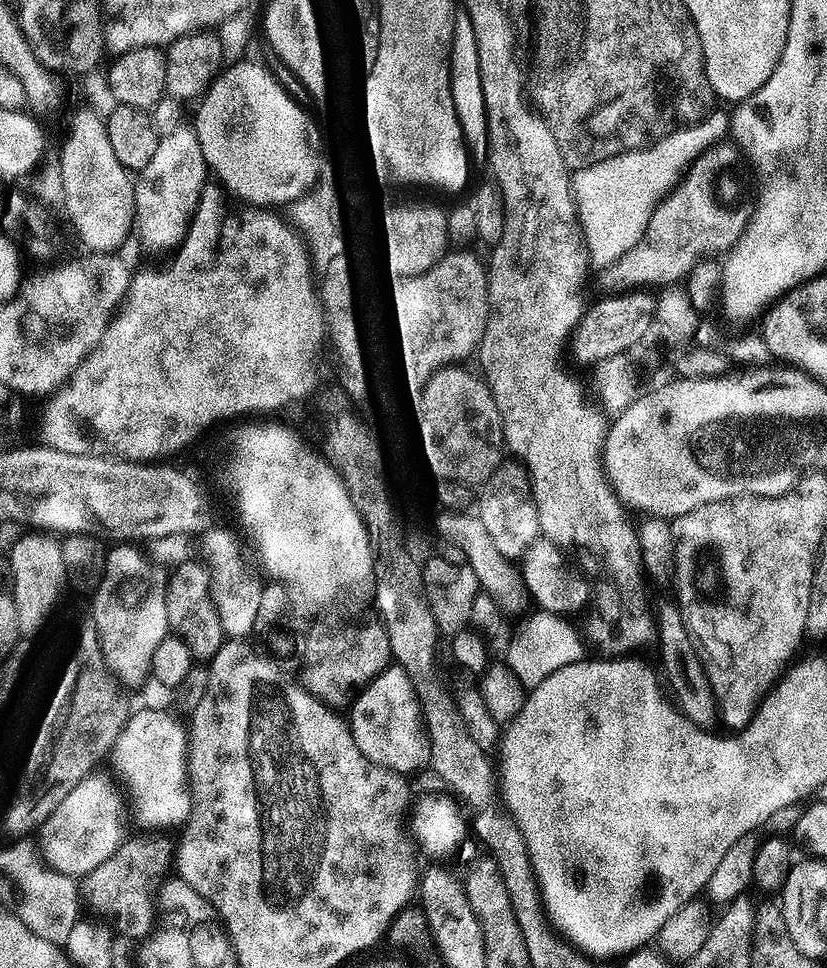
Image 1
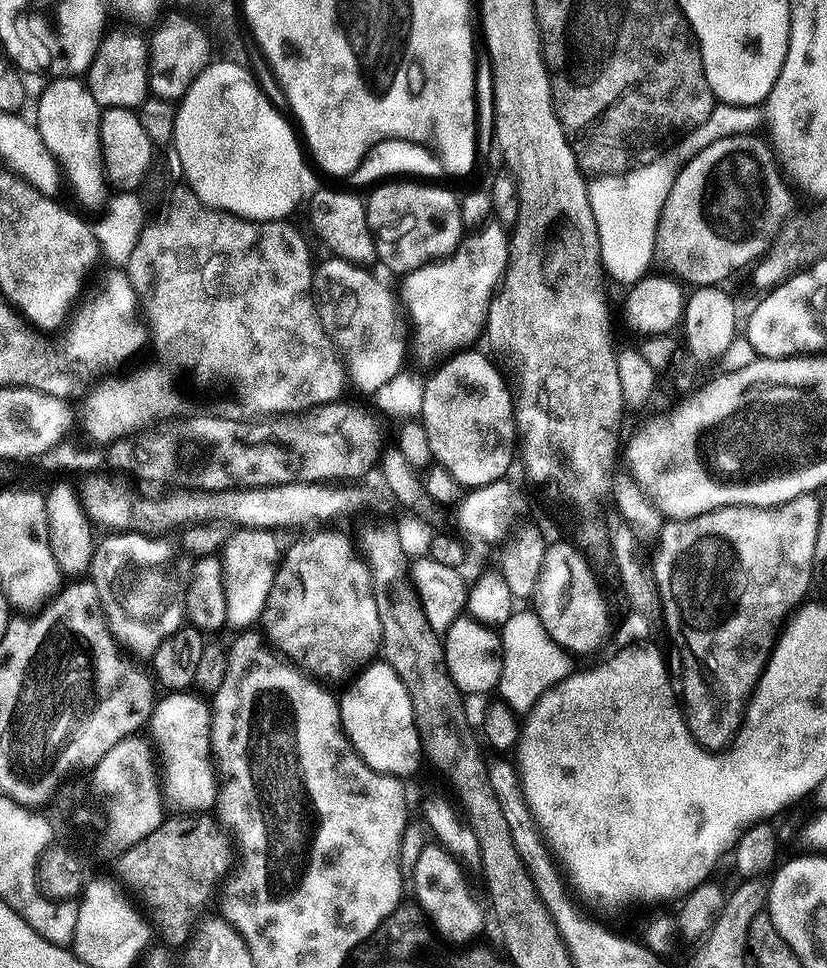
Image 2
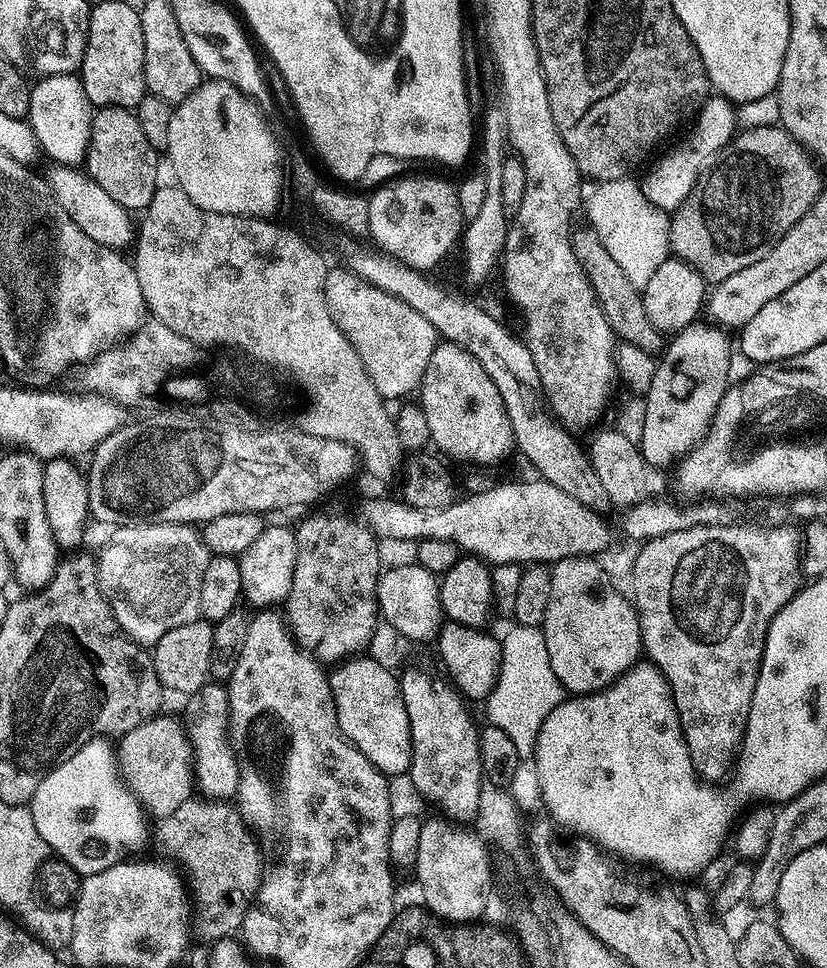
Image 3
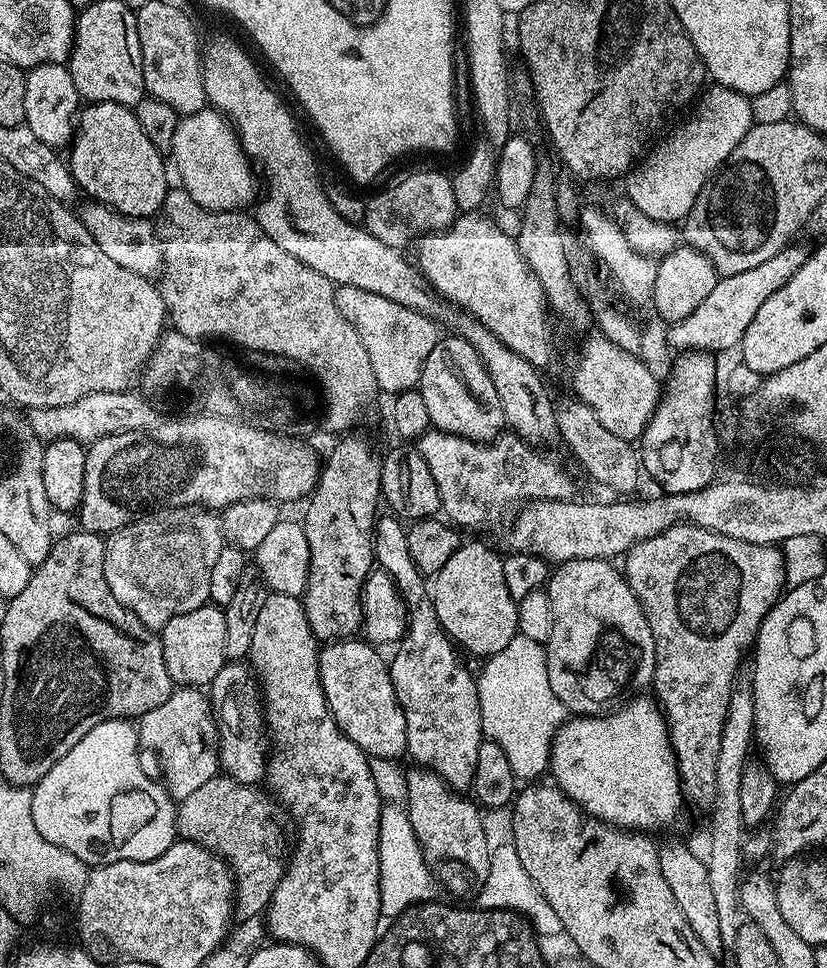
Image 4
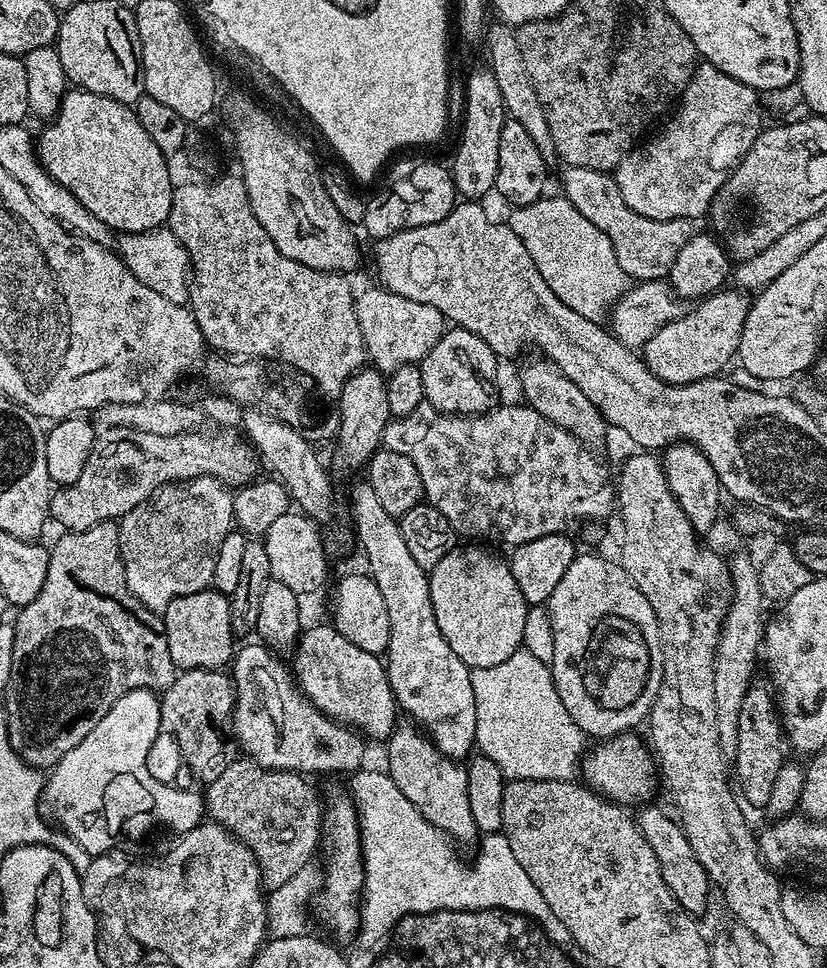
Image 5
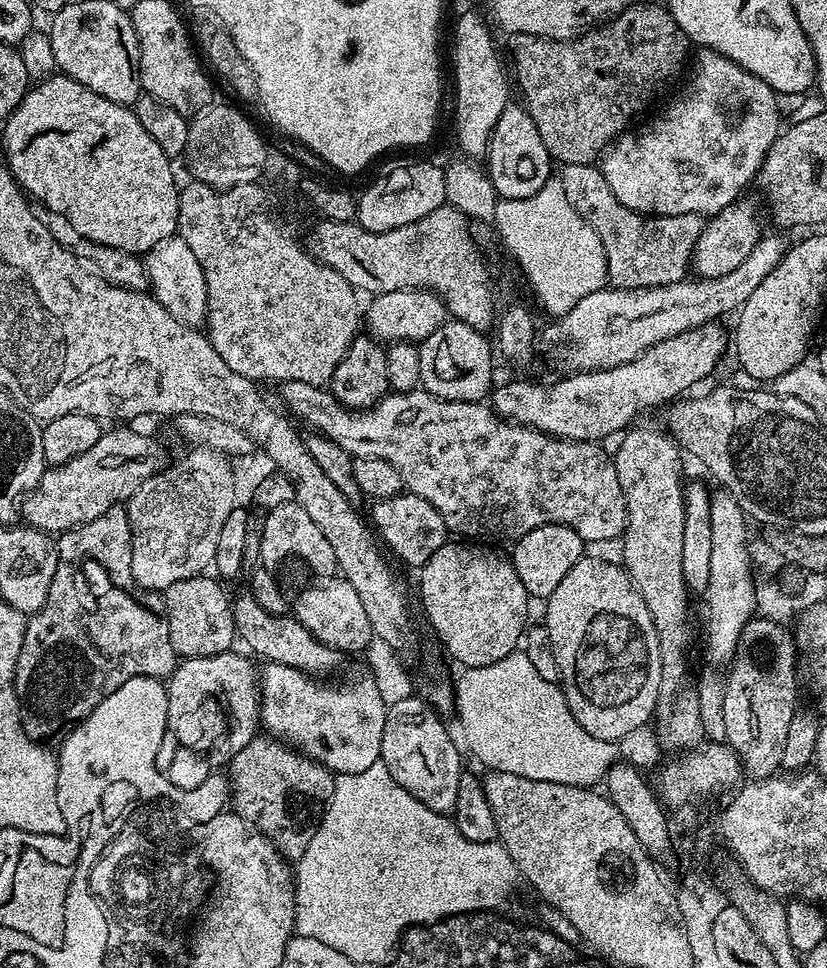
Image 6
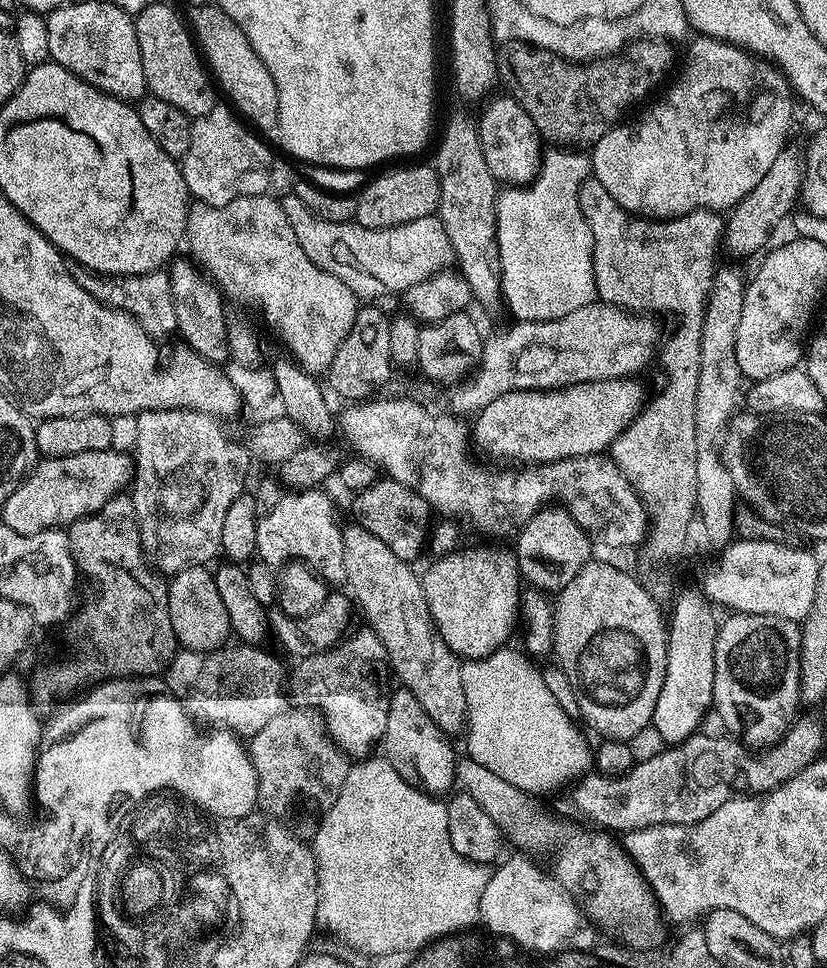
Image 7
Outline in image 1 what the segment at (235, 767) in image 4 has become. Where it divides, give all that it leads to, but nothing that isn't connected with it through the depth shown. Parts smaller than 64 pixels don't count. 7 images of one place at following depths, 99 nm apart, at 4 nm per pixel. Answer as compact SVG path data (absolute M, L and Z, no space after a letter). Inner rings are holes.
M160 708L133 711L110 753L119 783L130 801L130 812L144 828L176 828L188 823L192 794L188 786L186 728Z

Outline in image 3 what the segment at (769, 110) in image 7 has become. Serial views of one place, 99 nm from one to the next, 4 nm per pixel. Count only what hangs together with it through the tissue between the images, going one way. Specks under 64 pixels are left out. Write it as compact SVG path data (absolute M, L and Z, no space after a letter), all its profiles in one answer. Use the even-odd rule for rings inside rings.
M719 94L713 95L700 108L700 114L691 125L690 131L692 133L677 148L670 149L649 170L648 177L642 180L642 187L649 202L669 214L675 212L676 207L688 196L689 190L705 165L715 157L721 148L725 148L736 135L738 125L733 101L725 100Z

